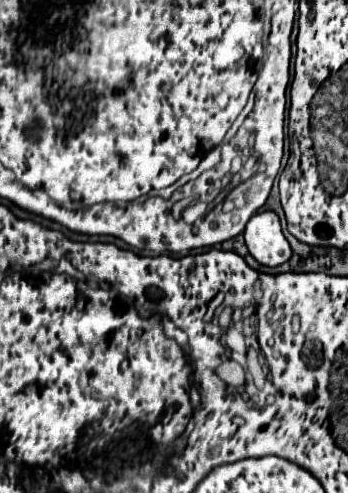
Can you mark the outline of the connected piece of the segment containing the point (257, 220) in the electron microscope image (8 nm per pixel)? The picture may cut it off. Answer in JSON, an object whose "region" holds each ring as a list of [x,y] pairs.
{"region":[[[271,210],[255,214],[245,226],[245,244],[249,254],[263,266],[275,268],[291,258],[291,246],[285,240],[279,216]]]}

